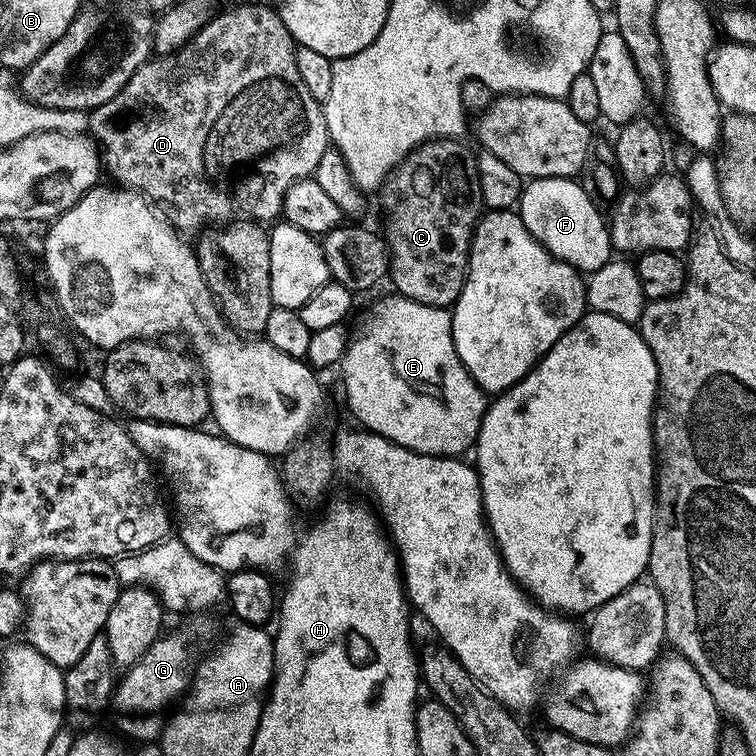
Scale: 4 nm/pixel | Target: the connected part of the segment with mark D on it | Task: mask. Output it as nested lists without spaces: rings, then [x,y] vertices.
[[[267,3],[265,5],[246,4],[242,8],[232,8],[221,16],[220,13],[213,15],[212,19],[207,24],[203,24],[177,52],[172,52],[168,56],[157,55],[155,58],[149,58],[133,74],[130,82],[122,86],[117,96],[110,98],[110,102],[91,109],[87,131],[102,149],[103,167],[107,171],[109,168],[116,175],[117,185],[127,186],[133,190],[139,189],[149,201],[157,205],[165,204],[172,211],[171,223],[181,233],[196,231],[199,233],[209,226],[223,226],[237,220],[265,222],[264,220],[273,219],[272,221],[275,221],[283,213],[284,195],[290,190],[290,186],[300,180],[309,179],[315,173],[312,171],[323,162],[324,151],[330,148],[328,127],[321,101],[316,100],[314,94],[310,94],[310,90],[306,90],[301,76],[298,75],[297,47],[297,43],[283,25],[282,18],[275,8]]]

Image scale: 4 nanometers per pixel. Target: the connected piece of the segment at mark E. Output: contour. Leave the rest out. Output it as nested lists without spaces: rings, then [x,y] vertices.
[[[391,294],[385,300],[380,300],[372,308],[372,313],[364,320],[364,325],[349,339],[342,361],[342,385],[344,384],[344,396],[348,399],[348,408],[352,416],[357,420],[361,429],[369,432],[377,432],[387,440],[393,440],[398,446],[409,448],[422,454],[431,456],[454,456],[457,458],[465,455],[464,451],[475,445],[482,418],[486,414],[490,403],[489,397],[474,382],[474,378],[466,370],[462,358],[458,358],[458,350],[454,346],[454,334],[452,333],[452,313],[448,308],[435,308],[429,304],[423,304],[417,300],[407,300],[405,296]]]

